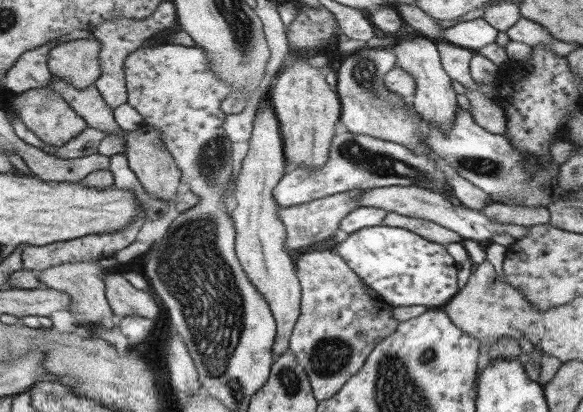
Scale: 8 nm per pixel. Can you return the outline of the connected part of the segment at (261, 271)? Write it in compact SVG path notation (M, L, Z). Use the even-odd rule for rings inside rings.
M268 99L255 105L248 149L240 161L238 175L233 181L236 206L231 211L234 225L235 257L250 280L250 285L262 295L275 321L275 338L272 355L278 357L289 349L289 337L299 316L300 285L295 274L294 261L284 247L284 225L278 217L277 203L272 190L287 170L279 125Z

